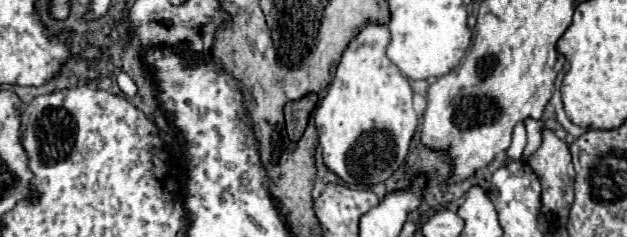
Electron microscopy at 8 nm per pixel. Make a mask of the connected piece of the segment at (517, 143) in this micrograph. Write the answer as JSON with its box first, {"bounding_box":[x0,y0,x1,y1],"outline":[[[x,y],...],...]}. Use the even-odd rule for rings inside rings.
{"bounding_box":[506,124,526,162],"outline":[[[516,124],[514,130],[512,130],[512,144],[506,150],[506,156],[512,162],[514,160],[520,160],[522,158],[522,152],[524,152],[524,146],[526,146],[526,130],[524,130],[524,124]]]}

